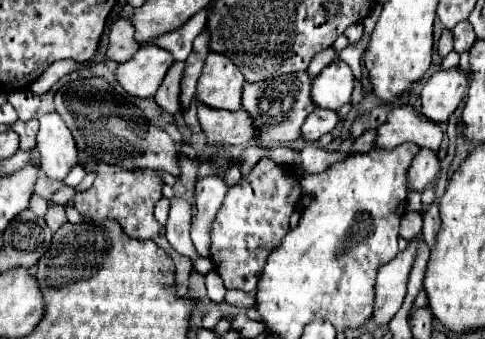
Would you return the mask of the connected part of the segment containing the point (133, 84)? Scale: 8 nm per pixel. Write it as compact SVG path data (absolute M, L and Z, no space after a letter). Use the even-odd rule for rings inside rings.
M150 43L140 47L128 61L118 63L116 81L130 97L148 99L160 87L170 63L172 55Z

